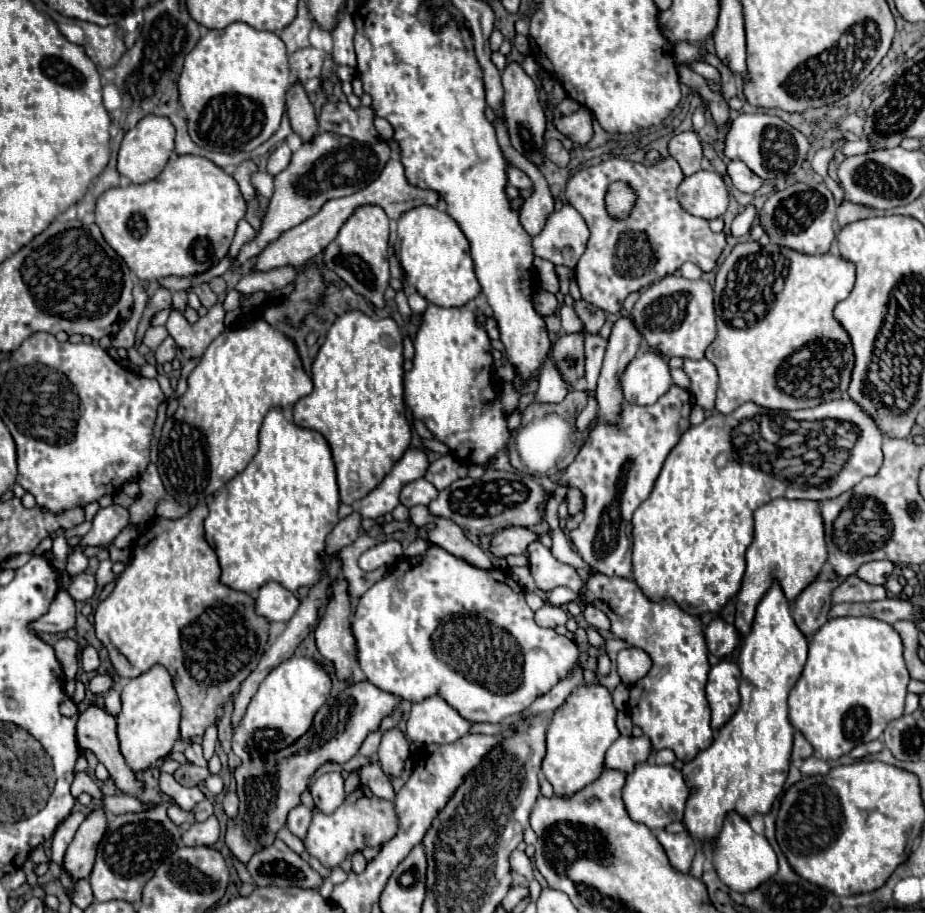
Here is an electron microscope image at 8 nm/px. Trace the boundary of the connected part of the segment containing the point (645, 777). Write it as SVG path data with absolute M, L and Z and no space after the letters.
M638 763L632 773L626 775L626 783L622 787L622 799L630 817L638 823L648 825L650 829L664 829L668 823L684 819L684 805L688 799L688 787L682 779L682 773L672 765L656 765L656 763Z

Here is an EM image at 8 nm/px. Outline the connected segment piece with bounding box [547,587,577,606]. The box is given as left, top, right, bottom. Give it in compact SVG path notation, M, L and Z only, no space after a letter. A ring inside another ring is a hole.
M557 587L554 589L554 591L548 592L548 598L547 601L556 606L561 606L563 604L563 601L574 601L577 599L577 597L569 597L567 596L567 592L565 592L565 587Z

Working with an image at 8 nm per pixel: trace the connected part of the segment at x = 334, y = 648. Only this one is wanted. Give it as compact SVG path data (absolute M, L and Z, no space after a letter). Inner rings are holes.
M338 579L332 587L332 599L326 605L324 617L316 627L316 645L324 659L330 659L336 667L338 679L352 677L352 665L356 661L354 637L350 631L350 599L346 581Z

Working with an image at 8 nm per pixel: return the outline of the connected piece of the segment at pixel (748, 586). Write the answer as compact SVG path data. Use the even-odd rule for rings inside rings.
M774 499L754 511L754 539L746 549L746 573L742 587L736 595L736 627L742 635L748 633L758 601L770 589L772 581L778 581L792 601L798 591L814 579L826 563L826 541L824 541L824 521L818 509L818 501L810 499Z

